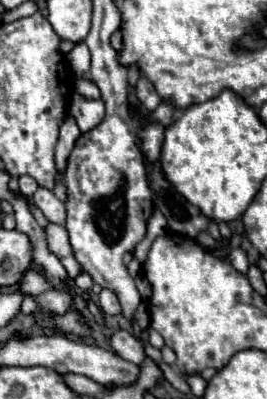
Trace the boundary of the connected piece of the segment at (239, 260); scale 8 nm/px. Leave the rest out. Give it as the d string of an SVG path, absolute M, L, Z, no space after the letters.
M241 248L232 249L229 255L229 259L237 271L243 273L244 275L247 274L247 271L250 267L250 262L248 261L245 252Z

